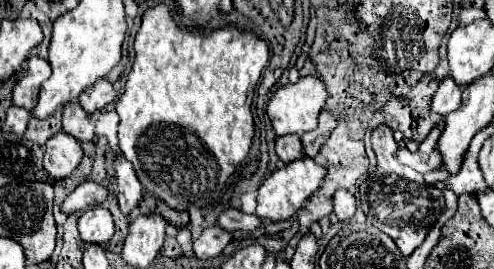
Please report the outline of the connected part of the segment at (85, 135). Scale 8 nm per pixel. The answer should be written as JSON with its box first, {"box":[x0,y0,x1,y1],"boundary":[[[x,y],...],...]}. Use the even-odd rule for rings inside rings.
{"box":[62,102,94,142],"boundary":[[[68,102],[62,112],[62,132],[88,142],[94,138],[94,116],[84,112],[78,102]]]}

